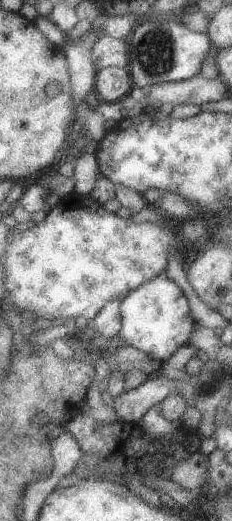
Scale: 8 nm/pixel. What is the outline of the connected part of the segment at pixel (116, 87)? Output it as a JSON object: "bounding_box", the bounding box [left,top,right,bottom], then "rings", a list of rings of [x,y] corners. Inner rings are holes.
{"bounding_box":[94,66,133,103],"rings":[[[112,66],[97,72],[94,89],[100,100],[115,103],[128,96],[133,87],[130,70]]]}

